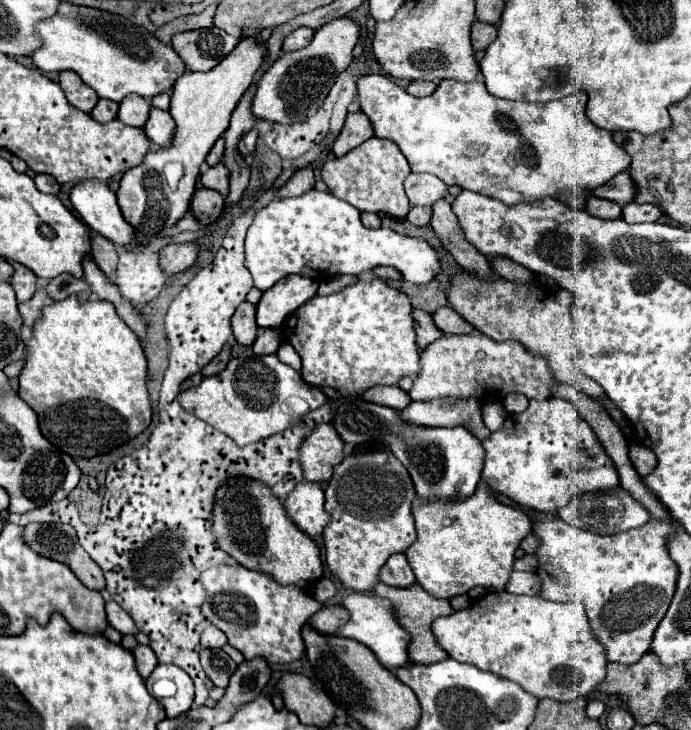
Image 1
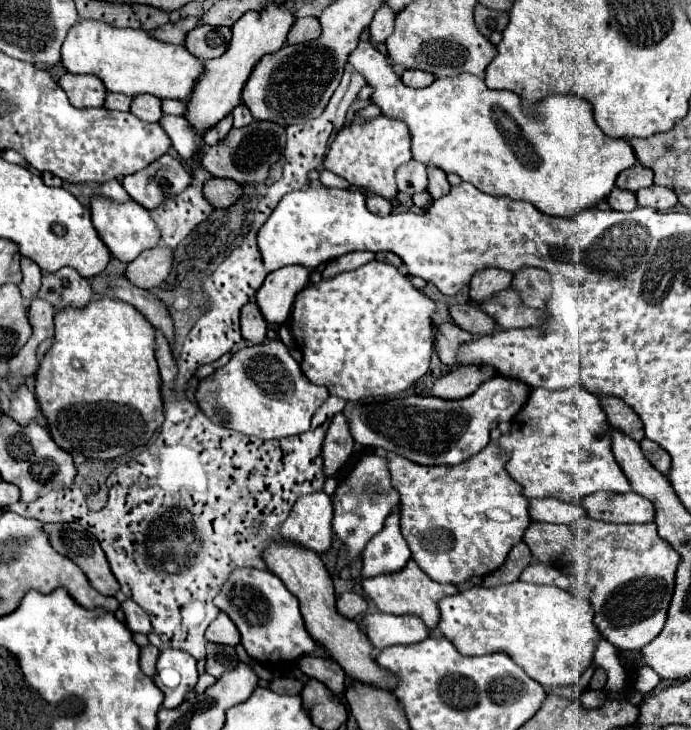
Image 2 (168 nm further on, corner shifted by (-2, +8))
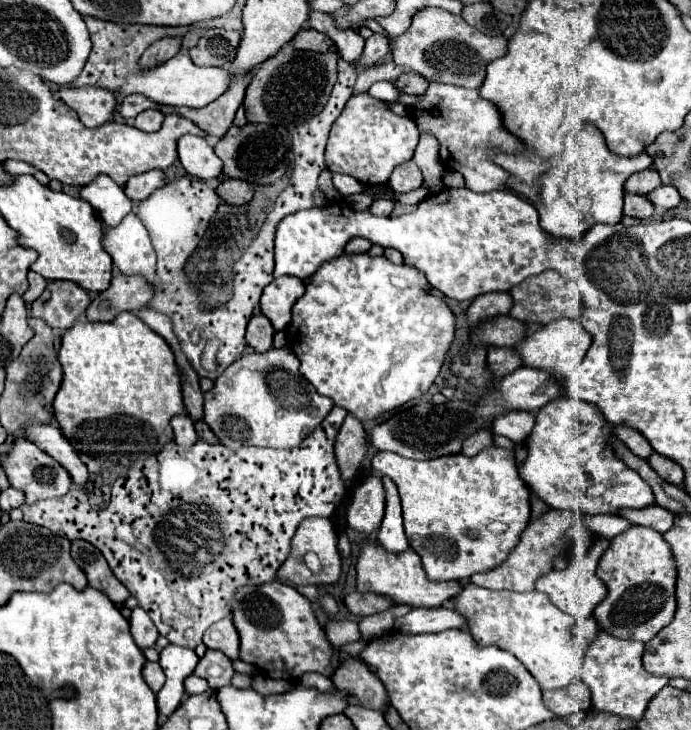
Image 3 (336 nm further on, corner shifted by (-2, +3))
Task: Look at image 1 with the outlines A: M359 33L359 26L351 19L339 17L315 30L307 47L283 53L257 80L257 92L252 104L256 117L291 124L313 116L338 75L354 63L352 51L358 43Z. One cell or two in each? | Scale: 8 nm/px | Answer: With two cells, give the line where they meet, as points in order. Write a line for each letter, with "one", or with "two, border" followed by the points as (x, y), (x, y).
A: one

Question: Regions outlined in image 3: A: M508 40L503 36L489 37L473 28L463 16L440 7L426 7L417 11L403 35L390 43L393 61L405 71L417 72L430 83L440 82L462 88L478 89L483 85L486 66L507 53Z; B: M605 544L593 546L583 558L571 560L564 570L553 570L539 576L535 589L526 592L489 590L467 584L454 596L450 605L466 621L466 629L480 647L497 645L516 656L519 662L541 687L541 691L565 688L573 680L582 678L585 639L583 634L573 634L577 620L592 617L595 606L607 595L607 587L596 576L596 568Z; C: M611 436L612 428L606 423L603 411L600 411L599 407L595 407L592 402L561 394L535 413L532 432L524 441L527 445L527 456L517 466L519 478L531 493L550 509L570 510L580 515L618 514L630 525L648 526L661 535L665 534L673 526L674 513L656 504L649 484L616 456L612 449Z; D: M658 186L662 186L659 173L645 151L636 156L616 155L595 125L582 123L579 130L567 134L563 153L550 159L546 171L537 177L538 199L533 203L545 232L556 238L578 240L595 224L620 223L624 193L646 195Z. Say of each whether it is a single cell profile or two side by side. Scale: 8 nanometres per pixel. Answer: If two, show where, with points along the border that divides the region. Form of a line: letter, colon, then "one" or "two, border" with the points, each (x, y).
A: one
B: two, border (535, 589), (542, 591), (557, 607), (576, 620)
C: two, border (655, 503), (640, 508), (622, 509), (616, 513)
D: two, border (651, 167), (634, 172), (623, 183), (624, 192)

